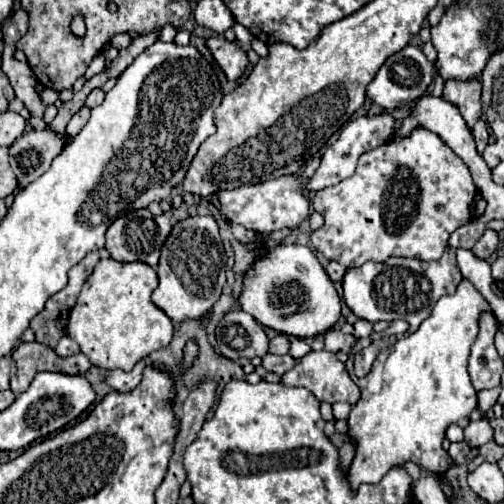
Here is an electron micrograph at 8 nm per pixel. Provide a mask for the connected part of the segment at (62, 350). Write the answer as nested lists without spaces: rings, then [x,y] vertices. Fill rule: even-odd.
[[[65,336],[65,338],[61,338],[61,342],[55,346],[55,352],[57,352],[59,356],[71,356],[71,354],[77,354],[77,352],[79,352],[79,346],[77,346],[75,340],[71,340],[69,336]]]

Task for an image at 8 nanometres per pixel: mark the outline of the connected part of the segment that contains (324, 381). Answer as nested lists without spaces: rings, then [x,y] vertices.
[[[309,352],[297,360],[297,364],[281,376],[283,386],[309,388],[319,400],[325,402],[349,402],[359,400],[359,386],[349,378],[345,364],[337,360],[333,352]]]

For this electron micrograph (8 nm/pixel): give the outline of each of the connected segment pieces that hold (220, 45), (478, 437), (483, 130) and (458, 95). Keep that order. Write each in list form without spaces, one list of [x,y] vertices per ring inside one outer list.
[[[213,36],[207,40],[207,46],[213,52],[213,58],[221,66],[221,70],[227,74],[229,80],[239,80],[241,74],[245,72],[249,58],[245,50],[237,42],[229,42],[221,36]]]
[[[481,418],[479,422],[471,422],[465,428],[465,440],[471,448],[487,444],[489,440],[493,440],[493,428],[489,426],[489,422],[485,418]]]
[[[479,120],[479,122],[473,126],[473,136],[475,136],[475,142],[477,142],[477,150],[483,152],[485,146],[487,146],[487,138],[489,138],[489,130],[487,130],[485,120]]]
[[[469,78],[469,82],[461,80],[447,80],[443,98],[457,104],[461,116],[465,118],[467,126],[473,126],[481,116],[481,82],[479,78]]]

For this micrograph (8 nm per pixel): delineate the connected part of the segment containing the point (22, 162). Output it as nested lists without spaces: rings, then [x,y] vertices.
[[[49,126],[43,130],[29,130],[21,138],[17,138],[9,146],[9,156],[11,156],[11,168],[19,180],[19,188],[25,188],[29,182],[37,180],[51,166],[53,158],[61,154],[63,146],[65,146],[65,134],[55,132]]]

